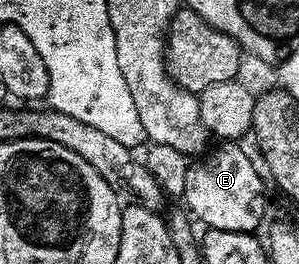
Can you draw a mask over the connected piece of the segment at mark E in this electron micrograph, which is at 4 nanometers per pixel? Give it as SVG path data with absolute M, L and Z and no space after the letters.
M229 144L229 145L226 145L226 146L229 146L229 147L227 147L226 150L221 150L221 151L219 151L218 154L213 154L213 155L211 155L212 153L210 153L208 156L202 157L202 158L200 159L200 161L198 161L198 162L201 162L201 161L202 161L201 163L198 164L198 166L197 166L197 163L196 163L196 164L193 164L193 165L190 165L189 171L187 172L187 184L185 185L185 192L184 192L184 195L183 195L183 202L186 202L186 204L184 203L184 205L187 207L188 213L189 213L190 215L192 215L192 217L193 217L194 219L196 219L196 221L197 221L198 223L206 222L204 225L205 225L206 227L208 227L208 229L210 229L210 230L226 230L227 232L253 232L253 231L256 231L256 230L258 229L256 226L260 224L260 222L261 222L261 217L263 217L264 214L265 214L265 186L264 186L263 183L261 183L261 174L262 174L262 171L259 169L259 166L258 166L258 170L259 170L259 171L257 171L257 166L256 166L256 164L253 163L252 160L249 159L248 156L245 155L243 151L241 151L241 150L236 150L236 148L233 147L233 146L236 146L236 145Z

